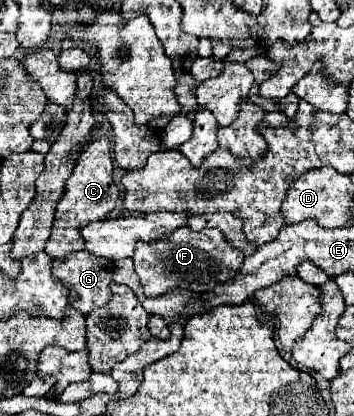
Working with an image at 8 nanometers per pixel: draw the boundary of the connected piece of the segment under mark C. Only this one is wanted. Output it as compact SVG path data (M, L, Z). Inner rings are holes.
M102 135L98 141L92 141L88 147L84 147L82 155L78 157L76 167L66 181L64 197L56 205L52 235L44 249L54 259L64 259L64 255L84 249L84 245L78 245L78 241L80 241L78 227L88 225L92 221L102 221L106 217L106 213L110 213L116 207L116 201L120 199L120 189L112 179L114 161L112 161L110 147L112 147L112 141L106 135Z

